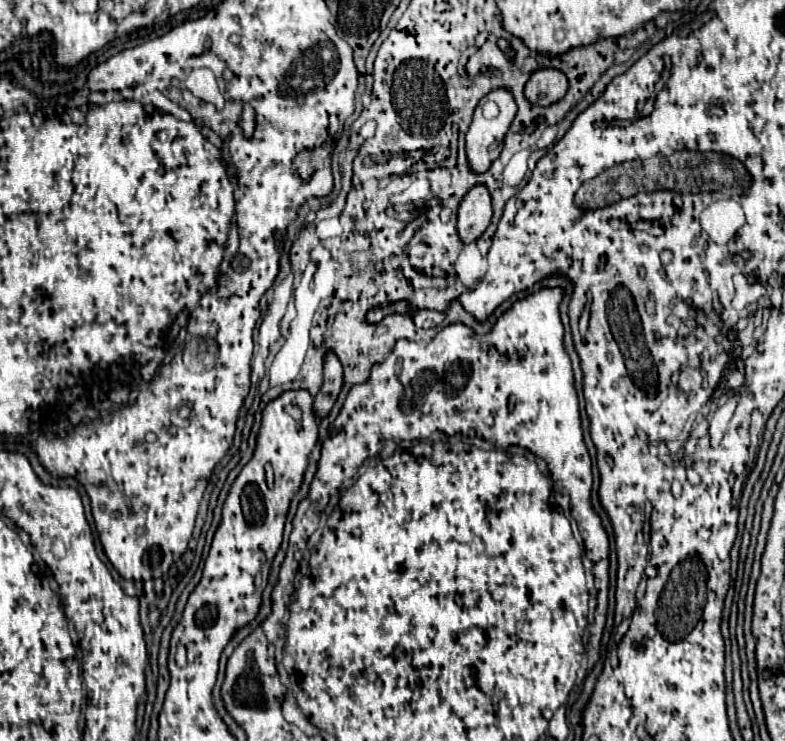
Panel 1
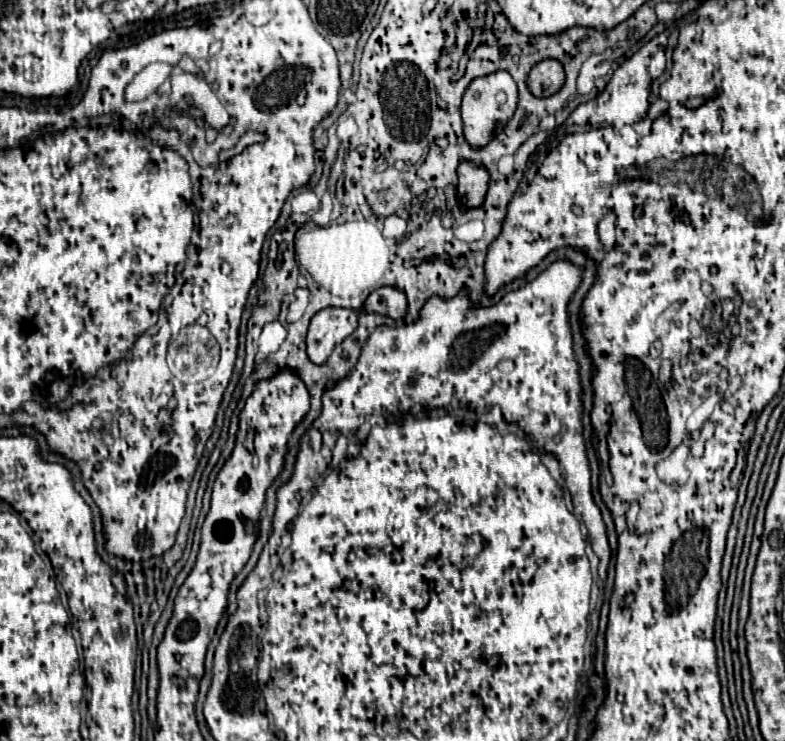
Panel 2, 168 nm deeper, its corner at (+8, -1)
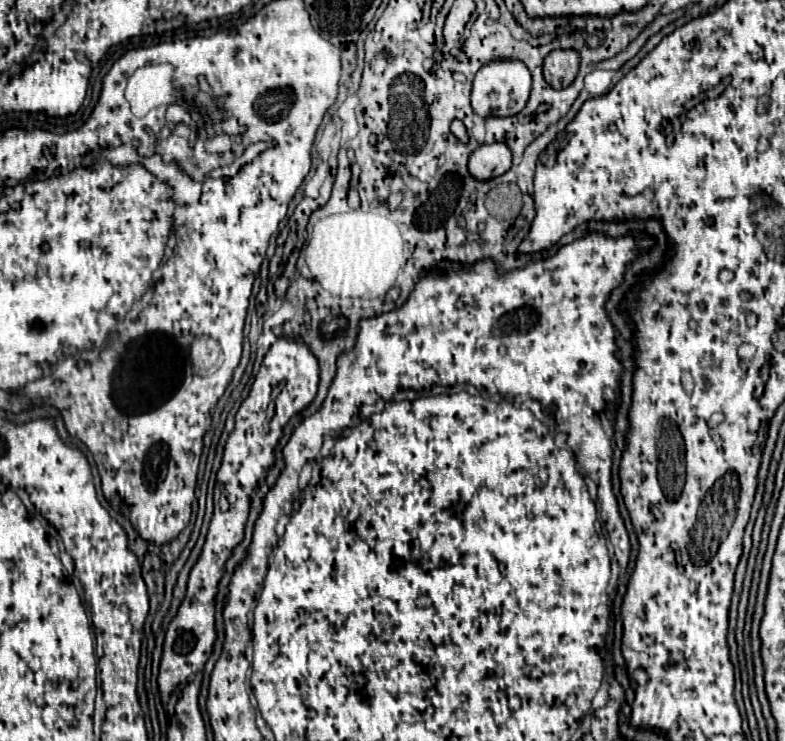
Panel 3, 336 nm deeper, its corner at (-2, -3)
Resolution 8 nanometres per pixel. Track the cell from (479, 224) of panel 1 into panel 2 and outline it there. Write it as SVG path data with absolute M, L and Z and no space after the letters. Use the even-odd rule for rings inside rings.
M462 160L458 166L458 198L464 206L476 208L484 202L484 194L488 190L490 174L484 166L476 166L468 160Z

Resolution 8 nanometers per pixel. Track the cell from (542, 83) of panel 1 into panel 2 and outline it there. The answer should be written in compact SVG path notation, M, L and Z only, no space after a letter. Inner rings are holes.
M546 58L538 62L528 74L528 88L534 96L552 96L564 84L564 68L558 60Z

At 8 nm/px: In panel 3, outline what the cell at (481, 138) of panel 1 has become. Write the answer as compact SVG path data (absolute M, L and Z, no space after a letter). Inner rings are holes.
M494 60L478 70L472 86L472 108L474 114L482 120L486 118L506 118L516 116L522 112L530 96L530 72L522 62L510 62L510 60Z

